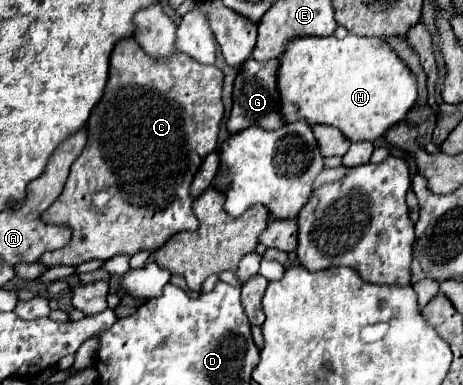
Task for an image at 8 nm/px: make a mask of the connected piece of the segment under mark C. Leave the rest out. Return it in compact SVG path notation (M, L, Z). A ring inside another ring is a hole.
M123 39L115 45L113 53L111 53L111 67L109 67L109 81L107 81L107 87L105 87L105 95L103 95L103 101L101 101L101 107L107 107L105 113L101 113L101 123L97 125L97 107L91 111L91 117L87 121L87 143L85 143L85 149L81 151L79 159L73 161L71 165L71 171L69 171L69 177L67 177L67 183L63 187L63 193L57 197L57 201L45 209L41 213L41 221L47 221L47 223L55 223L55 225L65 225L73 231L73 237L71 241L63 247L63 249L57 249L57 251L51 251L51 253L45 253L41 257L41 263L45 263L47 267L57 267L57 265L81 265L81 263L87 263L91 259L101 259L101 261L107 261L115 255L135 255L139 253L141 249L143 251L157 251L159 247L163 247L163 243L167 243L175 233L179 231L195 231L199 227L199 221L197 217L193 215L193 197L189 193L191 189L191 183L193 183L193 177L197 175L203 159L215 151L217 147L217 135L219 135L219 125L221 125L221 119L223 119L223 101L221 101L221 85L223 85L223 73L215 67L215 65L201 65L197 63L195 59L191 59L189 55L185 53L175 53L171 59L167 61L155 61L151 59L139 45L135 39Z

